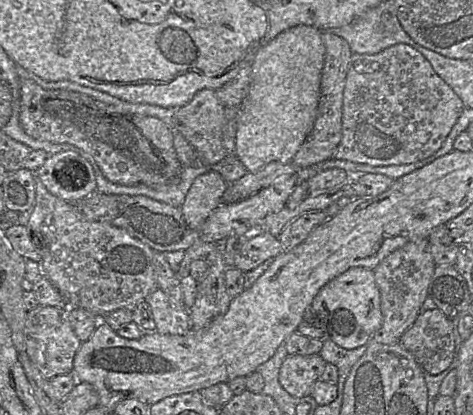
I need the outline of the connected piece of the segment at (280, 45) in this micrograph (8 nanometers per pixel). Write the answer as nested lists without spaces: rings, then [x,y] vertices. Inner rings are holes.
[[[295,26],[261,47],[252,59],[251,83],[241,105],[234,149],[234,155],[247,171],[256,172],[273,161],[291,162],[312,130],[320,100],[321,75],[326,53],[323,36],[324,31],[315,27]]]

